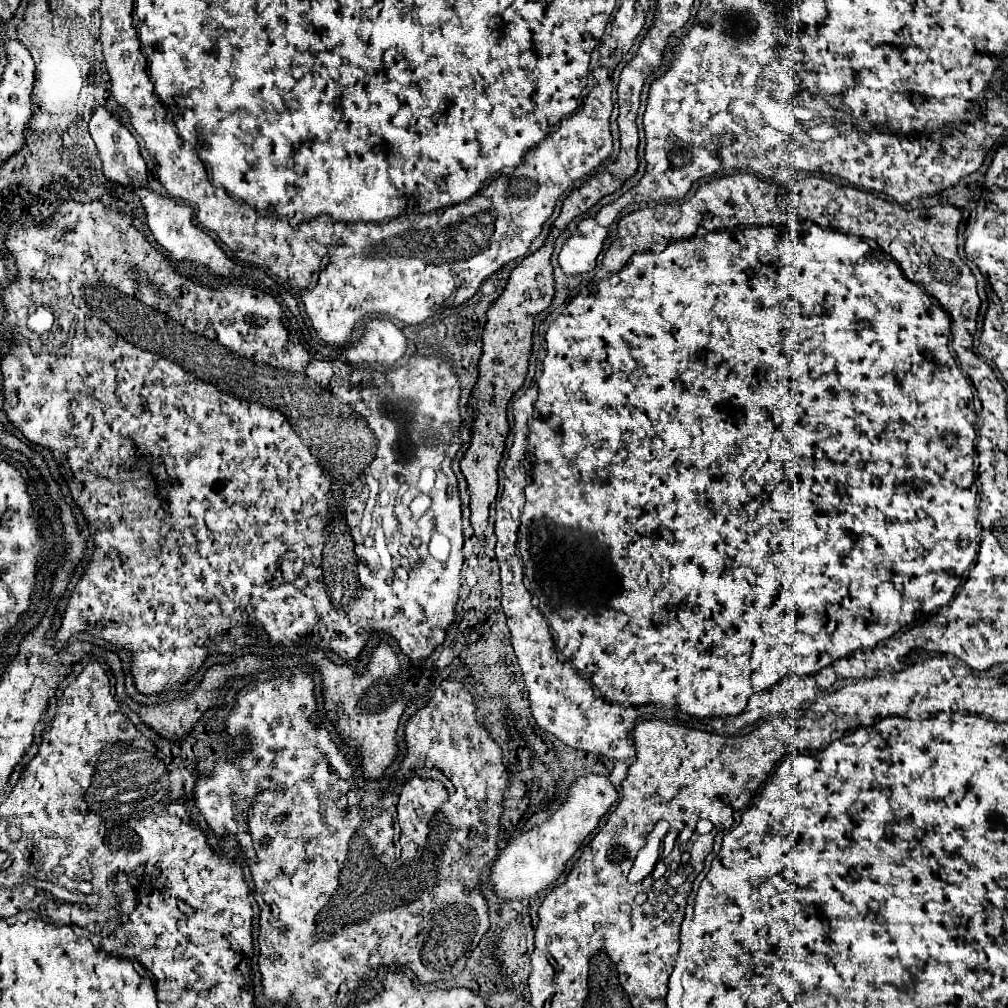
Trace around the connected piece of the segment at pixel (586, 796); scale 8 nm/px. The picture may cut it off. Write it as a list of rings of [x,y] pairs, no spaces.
[[[591,774],[579,778],[571,786],[563,806],[551,818],[547,818],[541,826],[535,826],[533,830],[509,840],[507,848],[499,854],[497,864],[493,864],[491,868],[493,890],[507,900],[515,900],[515,898],[533,896],[539,890],[547,888],[551,882],[559,878],[567,860],[577,852],[585,836],[595,830],[599,818],[607,814],[609,806],[615,800],[617,800],[617,792],[605,776]]]

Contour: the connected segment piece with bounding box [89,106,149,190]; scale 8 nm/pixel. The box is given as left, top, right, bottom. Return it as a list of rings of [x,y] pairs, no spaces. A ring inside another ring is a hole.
[[[97,106],[93,110],[93,118],[89,122],[89,128],[91,128],[91,138],[95,140],[95,146],[99,150],[99,158],[103,162],[105,178],[119,184],[119,186],[133,188],[133,190],[147,188],[149,186],[147,166],[139,154],[139,146],[137,146],[137,140],[133,138],[133,134],[121,122],[117,122],[117,118],[113,114],[109,114],[109,110],[103,106]]]

